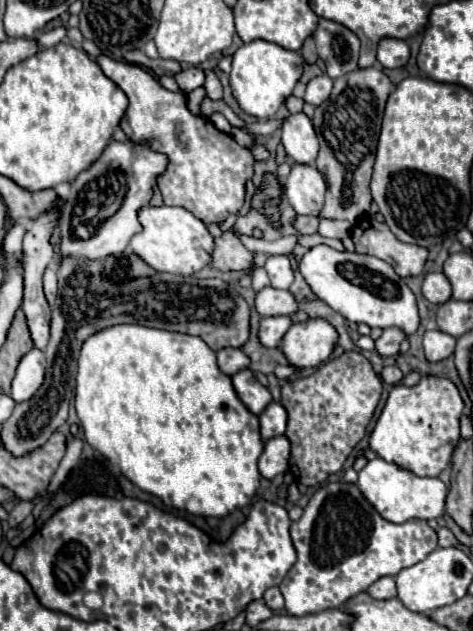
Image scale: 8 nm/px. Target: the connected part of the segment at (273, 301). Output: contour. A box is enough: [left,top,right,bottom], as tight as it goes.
[255,286,299,316]

